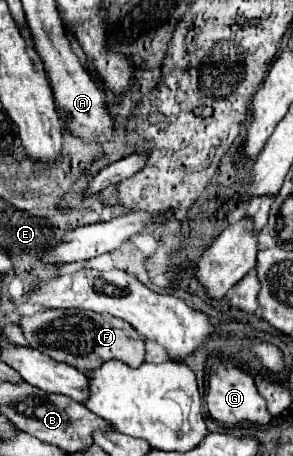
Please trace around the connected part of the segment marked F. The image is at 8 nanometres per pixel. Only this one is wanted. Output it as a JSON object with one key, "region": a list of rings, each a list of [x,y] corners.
{"region":[[[42,309],[30,317],[22,317],[20,327],[32,349],[38,349],[52,359],[68,363],[84,373],[96,371],[110,359],[124,361],[130,367],[140,367],[144,363],[144,339],[130,323],[112,315],[98,315],[94,311],[80,309]]]}

